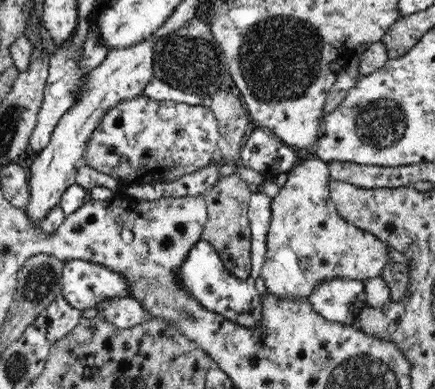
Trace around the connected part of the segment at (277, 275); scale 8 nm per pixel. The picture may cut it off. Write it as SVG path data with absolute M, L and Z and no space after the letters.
M315 157L287 171L285 183L271 201L271 224L267 233L266 261L262 279L268 293L288 298L307 298L322 280L342 276L362 280L380 276L393 247L352 225L340 216L330 197L328 162Z

